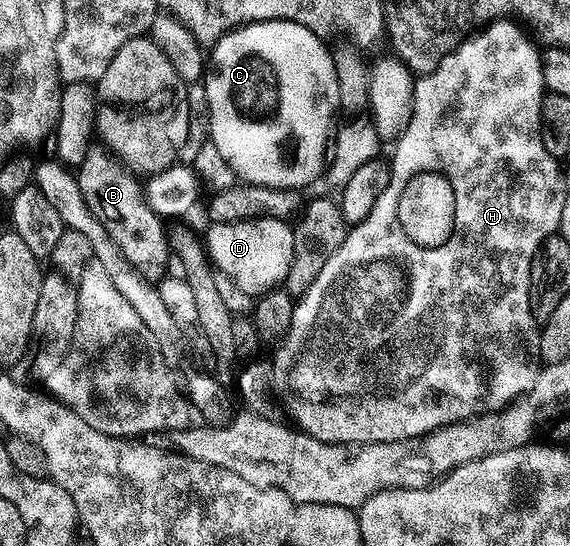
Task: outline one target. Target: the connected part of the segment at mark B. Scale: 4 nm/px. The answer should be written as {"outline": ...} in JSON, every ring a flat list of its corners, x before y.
{"outline":[[98,144,91,145,84,160,76,167,76,177,88,208,92,208,92,216,96,216,100,224,108,228,108,236,116,240,128,264,132,264,132,268,136,268,144,280,155,284,161,282,166,277,172,253,170,239,167,227,162,227,163,219,145,203,139,179,109,150]]}

